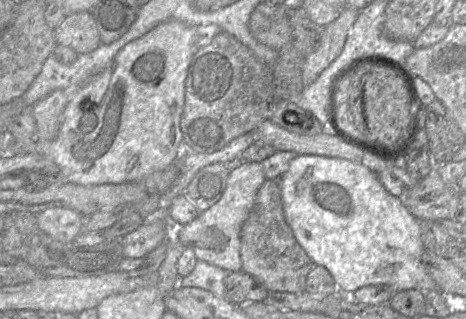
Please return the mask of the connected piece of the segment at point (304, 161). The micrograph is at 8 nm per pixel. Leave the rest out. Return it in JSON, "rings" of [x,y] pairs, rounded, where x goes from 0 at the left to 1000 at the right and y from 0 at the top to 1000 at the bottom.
{"rings":[[[637,486],[601,555],[614,699],[672,824],[708,853],[732,918],[755,922],[770,903],[798,893],[828,897],[845,912],[940,912],[936,884],[906,824],[912,784],[906,699],[880,668],[861,624],[828,599],[807,542],[740,498]]]}

